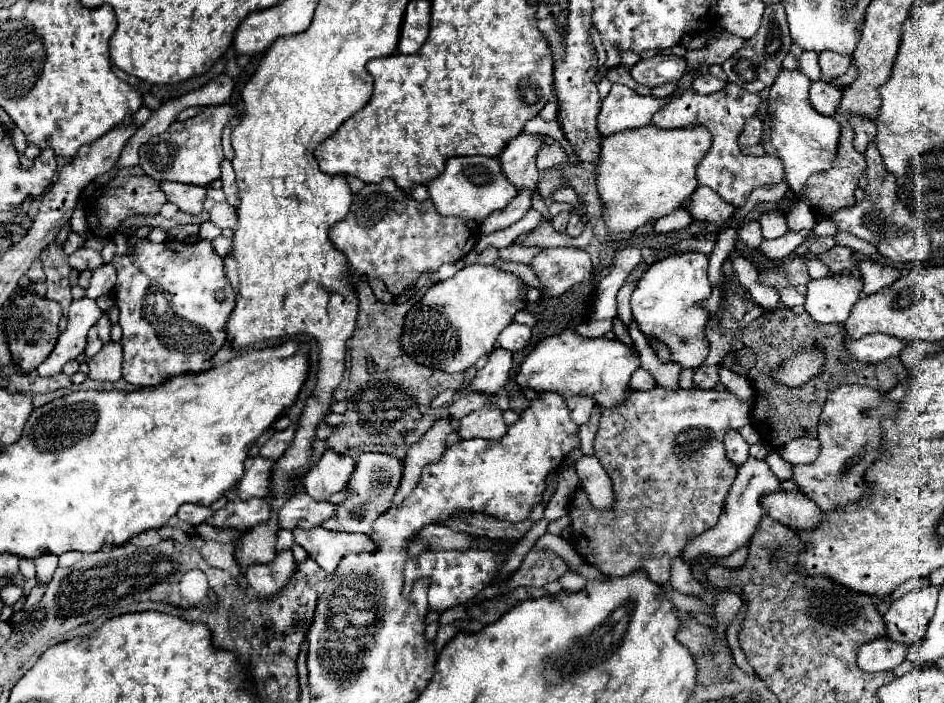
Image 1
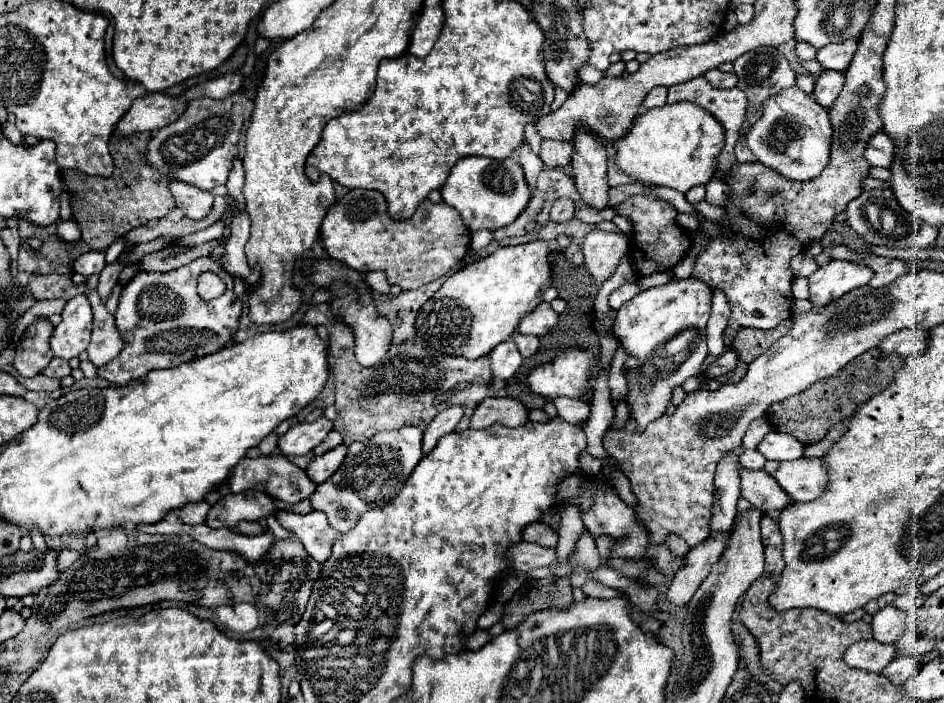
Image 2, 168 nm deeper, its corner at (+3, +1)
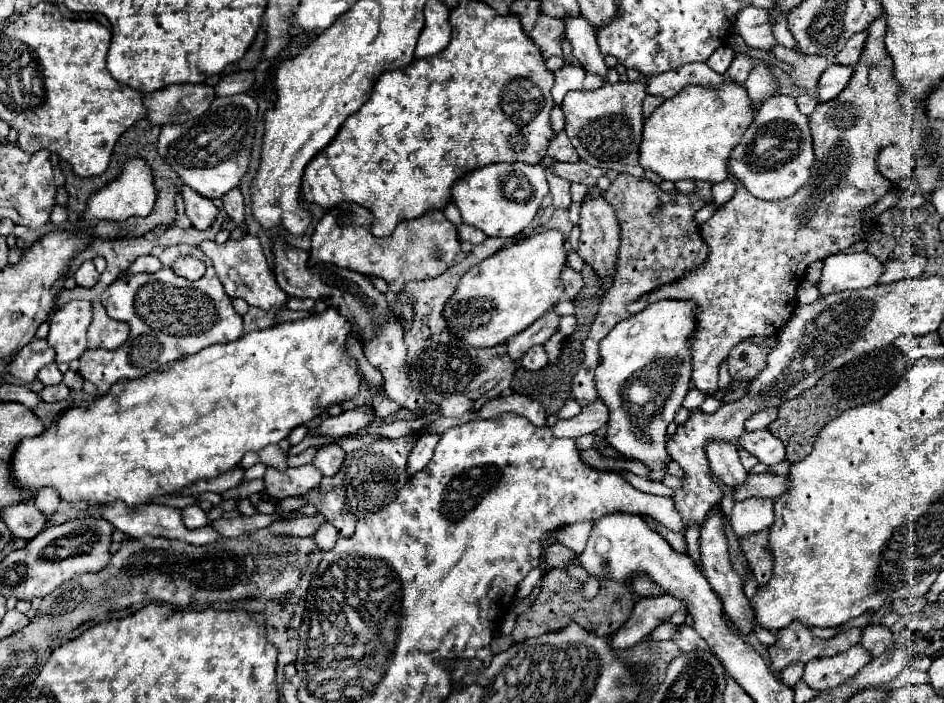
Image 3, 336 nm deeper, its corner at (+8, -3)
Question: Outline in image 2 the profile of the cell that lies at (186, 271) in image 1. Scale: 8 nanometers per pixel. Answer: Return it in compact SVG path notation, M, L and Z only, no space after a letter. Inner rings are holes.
M208 256L196 258L190 264L170 272L138 272L128 286L122 288L114 316L124 340L124 348L114 362L98 370L98 376L116 386L124 386L132 380L144 378L150 370L174 368L178 364L218 352L230 344L238 328L242 302L234 294L232 282L226 282L226 292L220 298L204 302L196 292L196 280L206 270L218 270Z

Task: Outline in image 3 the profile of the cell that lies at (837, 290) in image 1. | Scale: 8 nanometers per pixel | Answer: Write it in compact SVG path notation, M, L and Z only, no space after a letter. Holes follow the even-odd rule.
M869 252L859 254L835 254L825 258L823 276L819 282L821 294L833 294L841 290L859 290L875 286L883 274L883 264Z

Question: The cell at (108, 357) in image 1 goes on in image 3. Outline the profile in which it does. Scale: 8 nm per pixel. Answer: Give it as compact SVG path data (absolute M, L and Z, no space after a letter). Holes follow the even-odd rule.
M101 302L93 304L93 320L87 328L87 340L89 348L105 348L105 350L117 350L129 336L129 324L119 322L107 316Z

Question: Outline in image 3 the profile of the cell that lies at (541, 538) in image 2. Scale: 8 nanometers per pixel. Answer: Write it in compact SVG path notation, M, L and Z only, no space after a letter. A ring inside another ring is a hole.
M553 544L547 548L547 566L549 568L561 568L565 566L565 562L573 562L577 554L571 552L569 548L565 548L563 544Z

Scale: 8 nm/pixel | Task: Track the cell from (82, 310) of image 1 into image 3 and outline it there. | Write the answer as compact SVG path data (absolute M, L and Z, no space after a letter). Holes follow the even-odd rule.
M69 302L55 310L47 342L55 348L55 362L77 360L87 350L87 326L91 322L91 302Z

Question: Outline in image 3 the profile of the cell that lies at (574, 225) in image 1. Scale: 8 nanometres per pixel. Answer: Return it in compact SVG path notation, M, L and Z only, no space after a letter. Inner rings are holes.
M565 268L563 272L561 272L561 280L563 280L563 284L565 284L565 298L567 300L577 300L579 298L579 294L581 294L581 288L583 288L583 278L581 278L581 274L577 274L573 268Z

